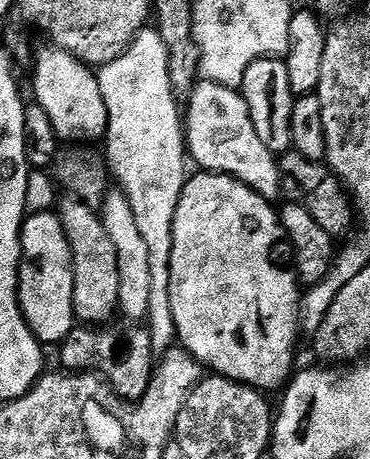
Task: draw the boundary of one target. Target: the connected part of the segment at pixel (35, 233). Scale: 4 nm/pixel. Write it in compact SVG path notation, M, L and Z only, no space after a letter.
M34 212L22 223L22 262L18 265L18 303L22 309L24 320L28 324L28 328L37 336L38 341L43 344L49 344L49 342L61 344L76 328L76 319L74 316L74 253L68 248L68 236L64 236L64 228L60 224L57 213Z

